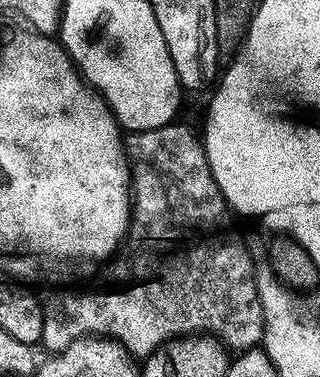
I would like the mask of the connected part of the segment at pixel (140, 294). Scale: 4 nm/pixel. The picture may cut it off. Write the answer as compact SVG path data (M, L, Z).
M174 122L167 126L159 126L159 130L143 130L131 132L124 137L125 151L131 161L131 215L129 217L129 232L116 253L115 259L104 269L101 281L94 288L73 288L77 286L65 286L62 292L49 292L43 296L43 332L40 343L45 346L46 353L56 354L64 348L71 346L76 340L82 340L85 336L100 336L110 340L117 340L129 351L134 358L144 358L152 355L157 348L169 343L170 340L178 340L180 336L195 336L208 334L221 341L226 349L234 353L245 352L248 348L256 348L262 343L265 335L265 315L261 299L257 293L257 268L253 264L253 256L249 248L233 233L229 225L231 209L226 204L215 178L211 174L211 166L207 162L205 145L202 137L197 136L182 122Z

